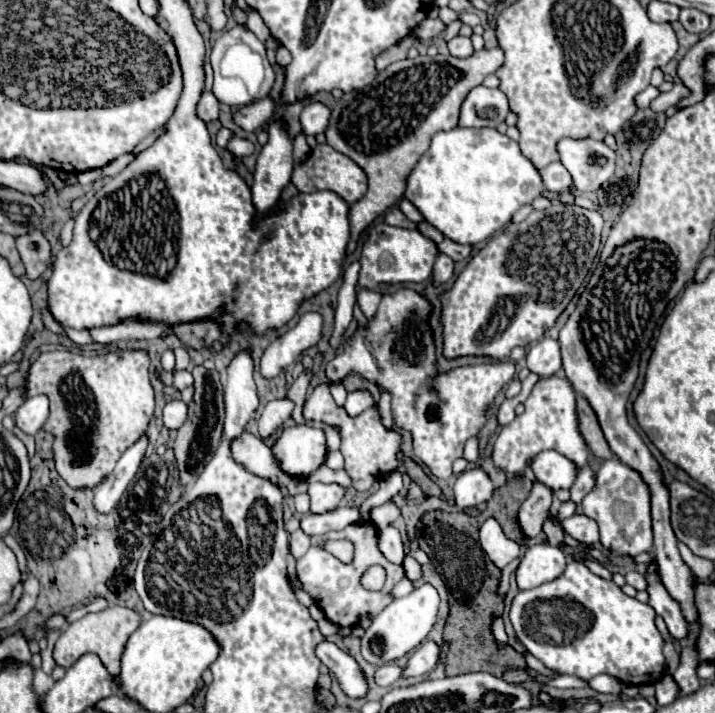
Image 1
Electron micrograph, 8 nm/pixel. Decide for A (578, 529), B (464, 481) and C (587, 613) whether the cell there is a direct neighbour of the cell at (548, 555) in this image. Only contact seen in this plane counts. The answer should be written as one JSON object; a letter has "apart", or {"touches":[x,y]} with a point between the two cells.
{"A":"apart","B":"apart","C":{"touches":[545,581]}}

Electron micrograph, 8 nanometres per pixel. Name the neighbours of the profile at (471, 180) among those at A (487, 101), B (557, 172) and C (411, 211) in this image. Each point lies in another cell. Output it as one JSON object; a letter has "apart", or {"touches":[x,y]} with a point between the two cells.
{"A":{"touches":[477,127]},"B":{"touches":[541,179]},"C":{"touches":[415,207]}}

